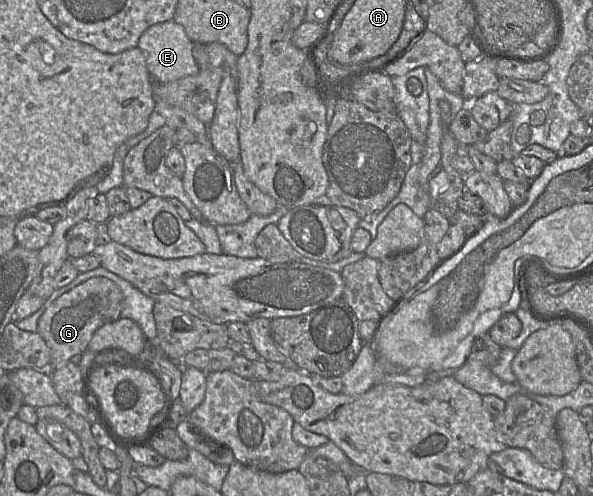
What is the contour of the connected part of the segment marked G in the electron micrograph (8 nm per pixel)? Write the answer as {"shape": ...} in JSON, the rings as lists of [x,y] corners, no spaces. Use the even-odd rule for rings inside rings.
{"shape":[[[102,276],[92,277],[57,298],[40,317],[37,330],[50,350],[48,372],[51,374],[75,355],[81,355],[100,327],[120,318],[122,304],[123,293],[119,286]]]}

